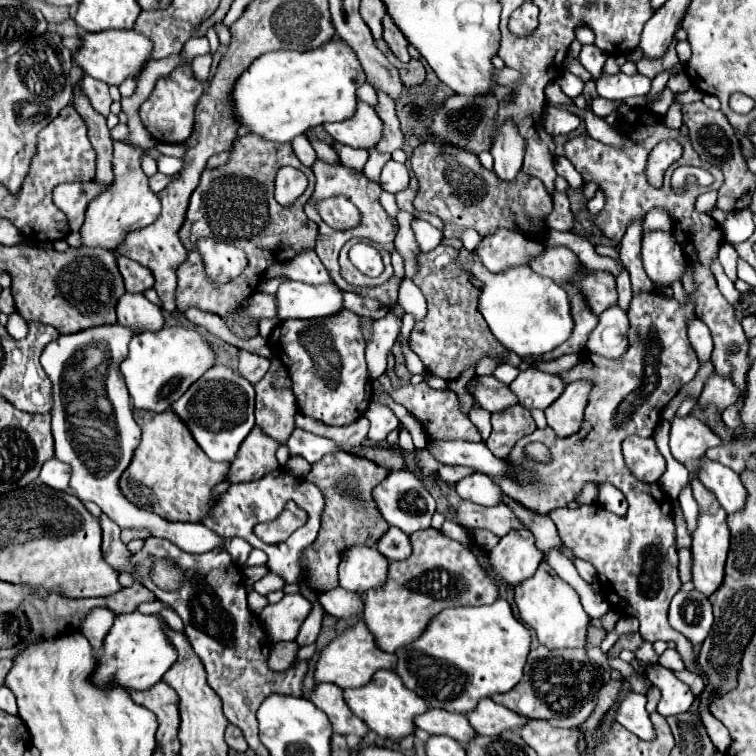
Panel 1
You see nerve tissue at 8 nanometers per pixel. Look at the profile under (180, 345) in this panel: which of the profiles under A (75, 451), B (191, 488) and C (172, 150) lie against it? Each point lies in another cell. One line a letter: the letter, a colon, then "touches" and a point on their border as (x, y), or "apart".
A: touches (123, 374)
B: touches (150, 410)
C: apart

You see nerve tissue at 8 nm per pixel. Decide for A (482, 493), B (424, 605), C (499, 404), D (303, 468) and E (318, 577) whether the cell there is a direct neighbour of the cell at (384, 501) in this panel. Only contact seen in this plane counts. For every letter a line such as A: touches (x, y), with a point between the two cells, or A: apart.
A: apart
B: touches (419, 530)
C: apart
D: apart
E: touches (376, 503)

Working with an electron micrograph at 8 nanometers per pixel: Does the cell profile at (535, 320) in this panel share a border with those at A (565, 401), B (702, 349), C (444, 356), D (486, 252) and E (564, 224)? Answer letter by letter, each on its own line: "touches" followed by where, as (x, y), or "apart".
A: apart
B: apart
C: touches (488, 325)
D: touches (497, 272)
E: apart

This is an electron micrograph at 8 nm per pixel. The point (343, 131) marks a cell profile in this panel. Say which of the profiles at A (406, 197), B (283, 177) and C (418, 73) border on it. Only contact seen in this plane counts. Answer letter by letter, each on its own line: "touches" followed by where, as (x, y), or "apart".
A: apart
B: apart
C: apart

